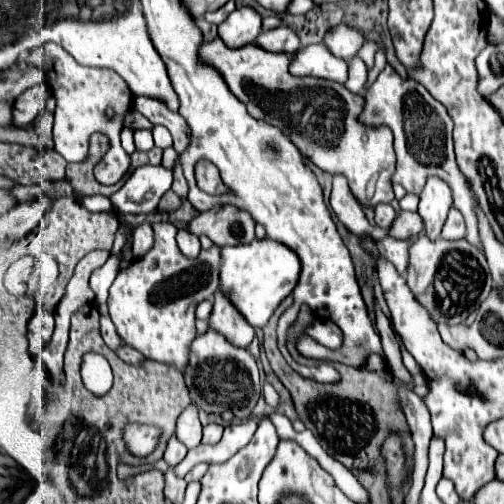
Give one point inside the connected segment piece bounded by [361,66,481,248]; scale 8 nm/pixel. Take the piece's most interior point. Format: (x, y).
(422, 127)

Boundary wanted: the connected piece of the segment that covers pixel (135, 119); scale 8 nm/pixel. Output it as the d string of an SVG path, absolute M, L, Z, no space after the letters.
M133 110L133 114L129 114L129 118L125 118L125 126L127 128L135 128L135 130L139 130L139 128L151 130L153 128L153 124L143 114L139 114L137 110Z

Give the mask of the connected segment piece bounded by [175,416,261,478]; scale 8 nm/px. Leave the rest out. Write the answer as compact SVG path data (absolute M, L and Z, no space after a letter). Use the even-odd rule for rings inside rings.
M253 416L247 422L231 422L225 426L223 438L213 444L199 444L197 448L189 450L187 456L175 466L175 472L179 478L183 478L187 474L187 468L193 468L199 462L207 462L207 464L219 464L229 460L233 454L237 454L237 450L241 450L255 434L257 430L257 422L261 416Z

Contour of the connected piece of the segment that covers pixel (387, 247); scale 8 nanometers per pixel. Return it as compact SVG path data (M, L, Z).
M383 238L377 242L377 252L383 260L391 262L399 274L407 272L409 266L409 242L395 240L395 238Z

